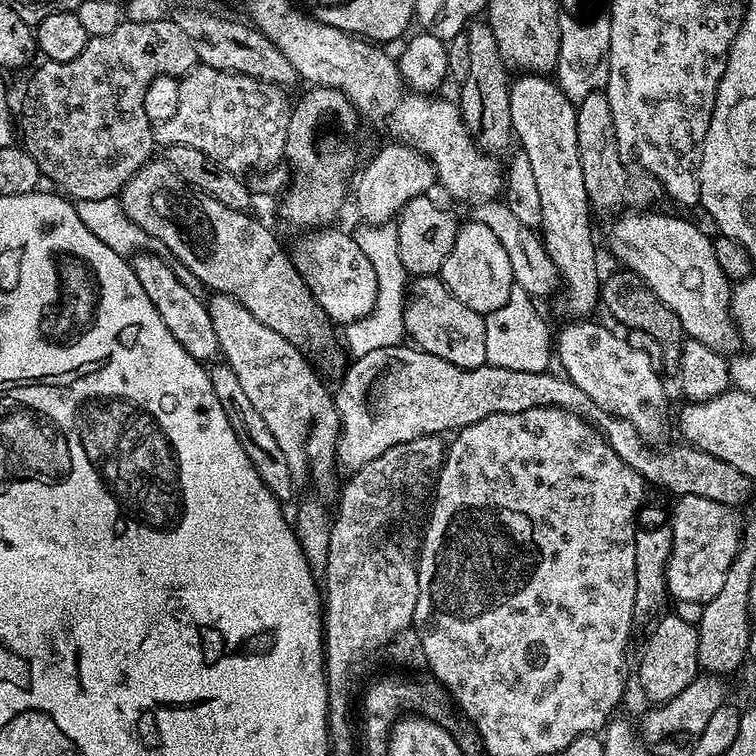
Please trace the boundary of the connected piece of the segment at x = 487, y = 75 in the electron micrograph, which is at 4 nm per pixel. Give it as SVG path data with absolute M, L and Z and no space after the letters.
M483 19L473 20L463 35L468 43L468 52L470 53L470 67L466 78L459 85L458 103L464 125L473 144L481 152L501 154L500 152L505 151L504 153L507 153L513 147L511 144L514 144L512 119L510 118L510 94L508 93L510 69L504 63L502 54L498 50L498 42L494 39L494 30L490 30L490 26Z

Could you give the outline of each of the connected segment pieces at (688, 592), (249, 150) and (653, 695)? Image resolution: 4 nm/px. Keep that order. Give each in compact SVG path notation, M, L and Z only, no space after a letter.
M682 496L675 501L676 509L672 512L670 523L672 526L672 553L668 559L668 567L664 570L664 577L668 583L668 594L676 602L698 602L708 604L718 590L722 590L722 582L726 582L726 570L734 562L740 549L742 535L742 520L735 516L733 509L727 504L719 504L710 498L697 496Z
M200 64L180 80L178 114L166 122L153 124L153 141L165 149L170 146L194 146L194 150L202 150L206 158L214 158L218 166L237 174L245 174L251 168L275 168L284 160L286 134L293 110L293 105L290 100L288 104L288 96L284 92L287 91L279 84L265 84L263 80L255 80L237 72L223 72Z
M674 614L663 616L651 625L652 633L649 634L648 641L644 644L644 653L640 656L640 688L644 691L645 698L652 700L648 702L653 705L664 704L670 698L682 694L682 690L686 690L701 671L698 662L697 625L682 622L682 618Z

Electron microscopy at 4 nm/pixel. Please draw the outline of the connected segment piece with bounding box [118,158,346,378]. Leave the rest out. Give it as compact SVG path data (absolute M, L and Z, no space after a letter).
M164 158L153 159L140 168L134 178L126 182L118 199L128 219L134 221L149 237L157 236L164 243L163 251L180 268L190 269L194 278L198 278L205 289L212 288L208 290L222 296L232 296L242 302L242 306L246 306L246 310L250 310L250 314L254 314L258 322L270 326L270 330L274 330L276 334L282 334L282 338L286 338L294 347L313 357L320 356L330 375L336 376L335 378L343 377L346 356L341 345L336 345L337 329L322 310L322 306L318 306L314 294L308 289L308 283L296 269L293 257L284 253L279 238L262 221L255 220L248 212L230 210L230 206L222 206L222 202L210 198L205 192L191 188Z

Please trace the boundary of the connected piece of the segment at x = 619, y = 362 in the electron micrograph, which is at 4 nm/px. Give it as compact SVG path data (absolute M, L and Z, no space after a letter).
M580 318L575 322L568 322L554 340L554 356L562 367L563 375L574 382L585 392L589 398L594 398L602 410L606 410L612 416L617 416L622 420L629 420L636 428L637 434L649 444L656 446L668 436L668 396L664 393L664 384L660 381L661 373L650 366L650 358L646 354L641 354L639 350L634 350L630 342L620 333L611 332L608 328L603 328L600 324L595 324L595 319Z

